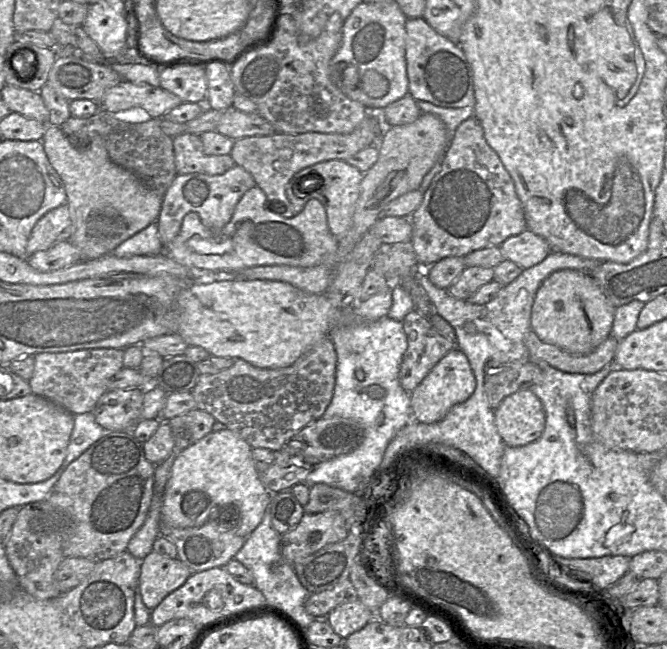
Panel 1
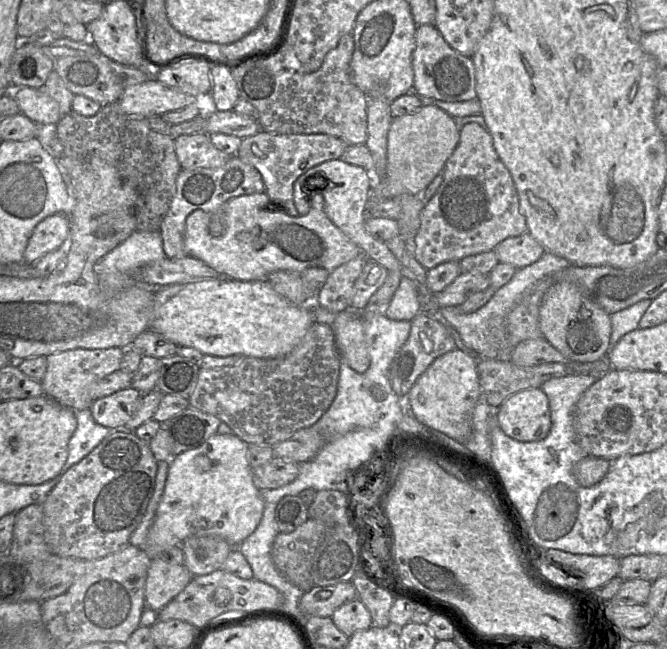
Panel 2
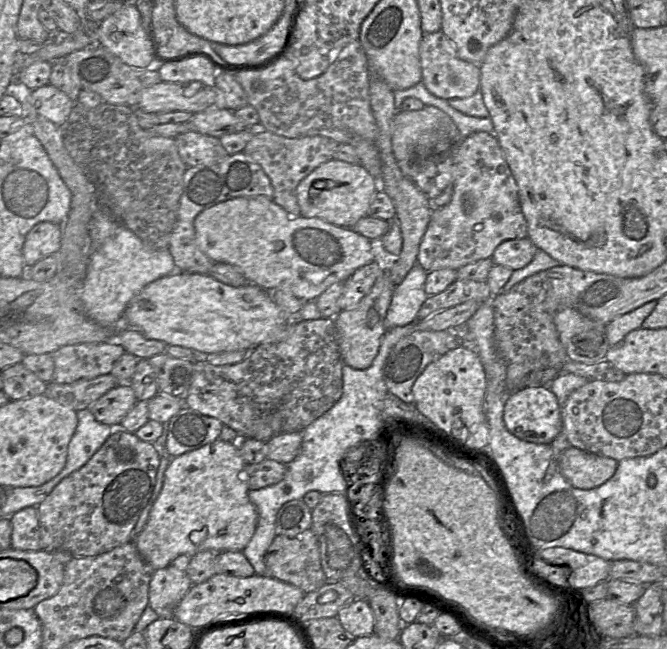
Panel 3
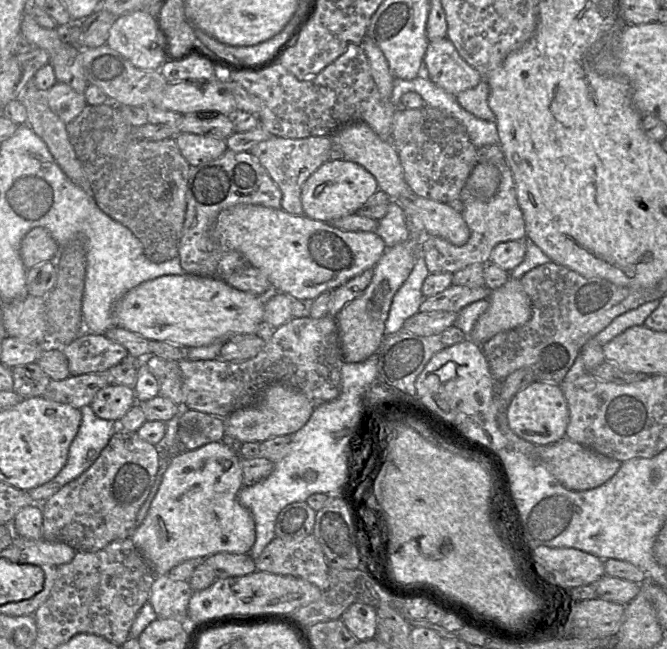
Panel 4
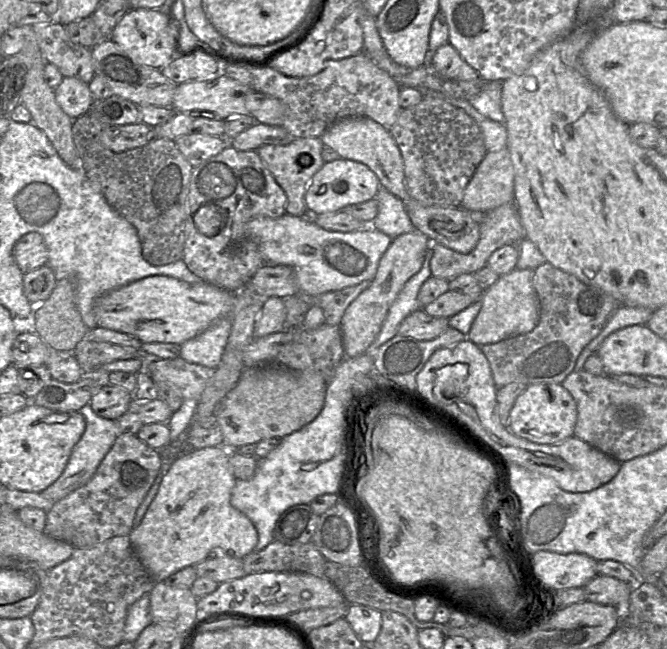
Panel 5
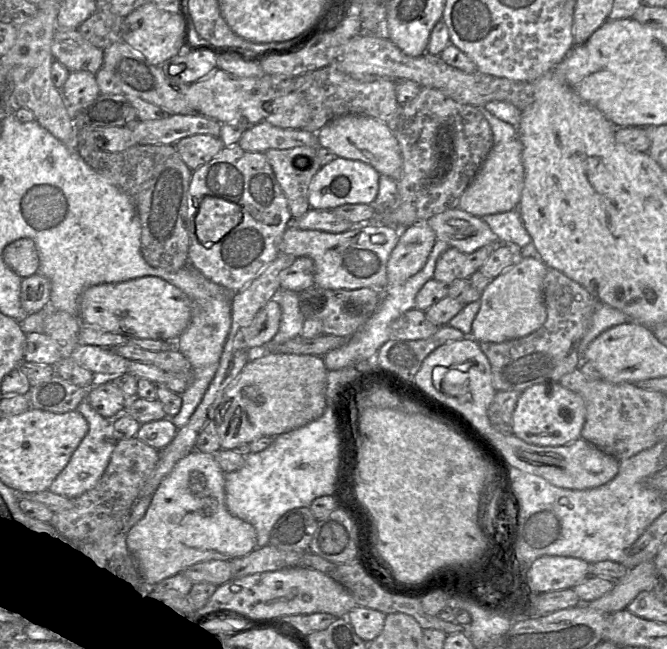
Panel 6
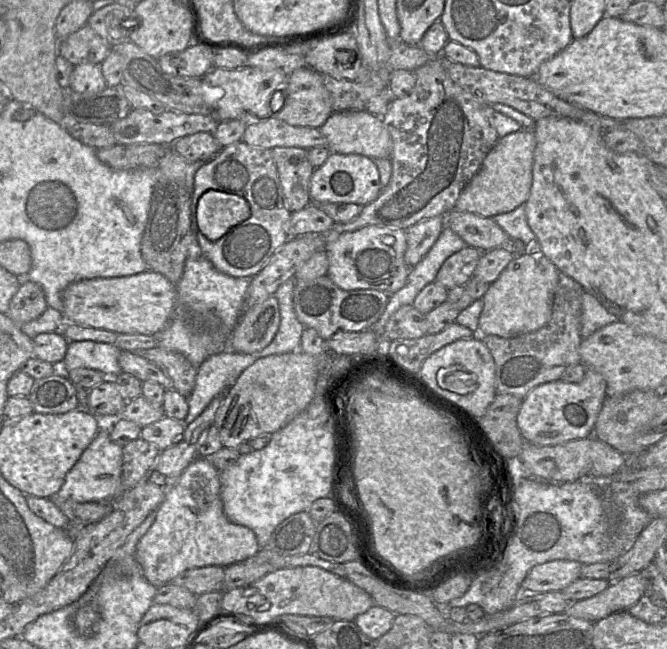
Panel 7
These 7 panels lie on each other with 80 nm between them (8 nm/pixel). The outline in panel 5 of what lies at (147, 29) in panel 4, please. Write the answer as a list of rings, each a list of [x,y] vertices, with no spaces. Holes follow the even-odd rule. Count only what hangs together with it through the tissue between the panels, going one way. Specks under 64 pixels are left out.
[[[170,7],[168,11],[161,8],[137,8],[131,9],[121,18],[121,20],[112,30],[110,38],[139,63],[161,69],[179,54],[177,45],[177,32],[178,23],[170,14]]]

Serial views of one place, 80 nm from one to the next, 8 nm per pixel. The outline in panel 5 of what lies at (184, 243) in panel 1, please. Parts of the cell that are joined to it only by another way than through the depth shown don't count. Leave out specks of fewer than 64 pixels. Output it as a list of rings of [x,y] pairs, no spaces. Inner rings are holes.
[[[284,214],[279,218],[256,217],[247,224],[248,236],[255,242],[265,265],[286,265],[293,268],[298,293],[314,297],[344,289],[364,280],[372,281],[382,255],[392,239],[370,225],[353,232],[328,231],[308,217]]]

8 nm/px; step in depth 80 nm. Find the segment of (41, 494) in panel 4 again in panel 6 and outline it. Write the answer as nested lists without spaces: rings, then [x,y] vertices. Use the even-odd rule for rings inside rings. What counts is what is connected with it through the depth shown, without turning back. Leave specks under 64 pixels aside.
[[[88,397],[83,399],[77,410],[87,420],[89,430],[77,449],[74,451],[69,463],[56,477],[49,491],[60,496],[74,499],[92,489],[105,472],[111,454],[118,441],[114,438],[114,424],[111,420],[98,414],[90,405]]]

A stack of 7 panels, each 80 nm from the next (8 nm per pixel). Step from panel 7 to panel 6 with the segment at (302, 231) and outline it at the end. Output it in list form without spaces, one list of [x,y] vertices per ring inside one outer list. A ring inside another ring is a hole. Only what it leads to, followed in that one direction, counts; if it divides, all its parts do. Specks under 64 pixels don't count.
[[[312,208],[302,217],[292,219],[291,225],[302,230],[319,230],[332,234],[343,233],[356,227],[349,221],[336,215],[332,210]]]

